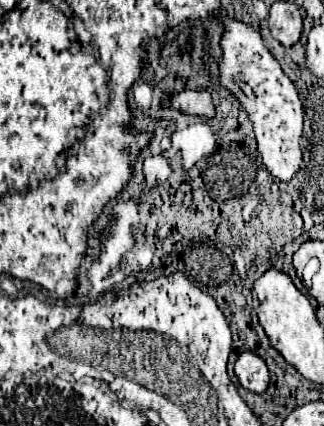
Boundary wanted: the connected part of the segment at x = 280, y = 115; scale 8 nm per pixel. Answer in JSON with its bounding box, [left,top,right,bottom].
[221,18,303,182]

